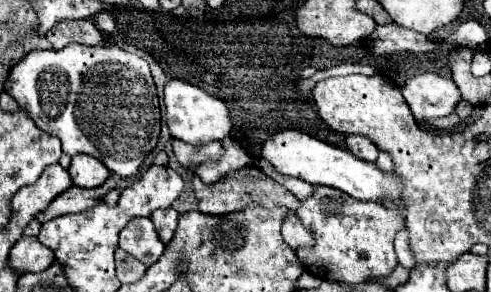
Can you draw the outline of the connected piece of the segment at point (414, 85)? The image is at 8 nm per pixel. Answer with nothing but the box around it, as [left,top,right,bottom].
[401,72,461,120]

